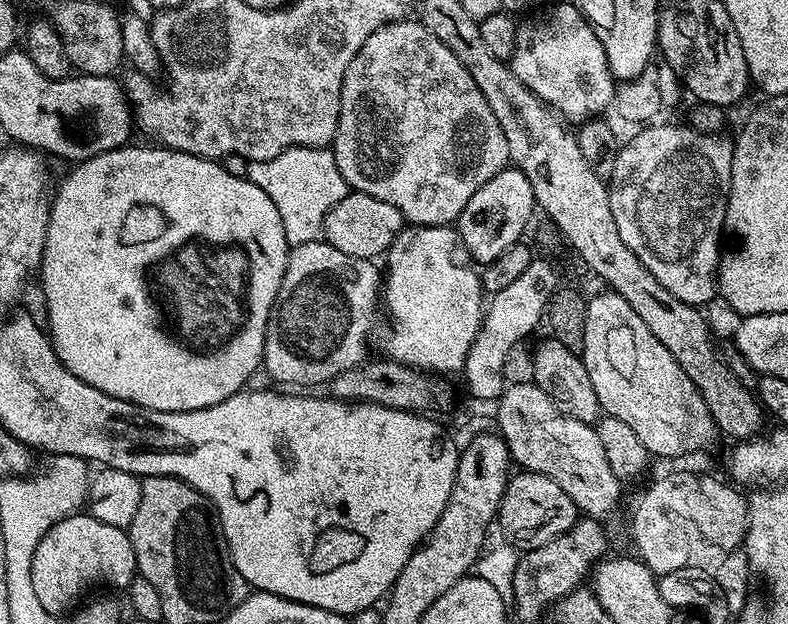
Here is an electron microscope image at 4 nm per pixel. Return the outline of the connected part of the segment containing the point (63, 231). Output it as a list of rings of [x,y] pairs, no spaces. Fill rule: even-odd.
[[[159,146],[132,147],[115,148],[79,161],[73,167],[76,169],[61,182],[60,189],[57,192],[55,189],[51,197],[46,246],[38,269],[38,279],[44,285],[49,310],[46,331],[62,366],[66,366],[74,378],[82,378],[82,382],[94,386],[94,390],[102,390],[102,394],[122,398],[152,412],[202,410],[241,391],[247,385],[244,383],[256,371],[261,371],[268,315],[272,312],[272,303],[276,301],[282,274],[286,270],[290,245],[286,242],[286,230],[282,230],[278,209],[274,207],[274,202],[270,202],[270,194],[254,186],[254,182],[243,175],[235,176],[223,168],[223,163],[194,154]]]

